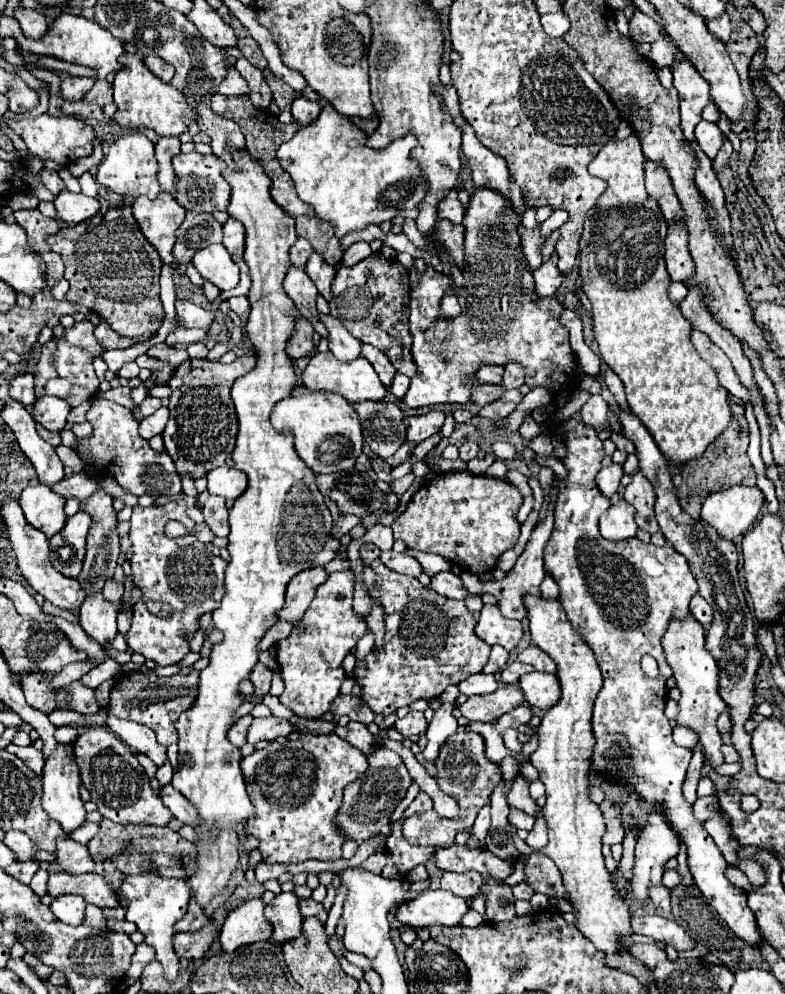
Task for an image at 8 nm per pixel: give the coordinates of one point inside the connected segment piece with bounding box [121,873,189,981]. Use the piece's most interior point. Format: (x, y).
(154, 904)

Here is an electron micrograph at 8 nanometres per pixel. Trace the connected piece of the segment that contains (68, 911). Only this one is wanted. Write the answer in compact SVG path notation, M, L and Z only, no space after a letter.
M63 895L53 899L51 911L55 917L67 925L81 925L85 919L85 901L79 895Z

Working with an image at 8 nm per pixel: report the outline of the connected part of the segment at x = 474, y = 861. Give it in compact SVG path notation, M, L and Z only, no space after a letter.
M451 845L447 849L437 849L435 851L435 865L441 871L479 871L485 879L495 877L495 879L505 879L509 877L515 869L513 863L501 861L487 849L467 849L467 845Z

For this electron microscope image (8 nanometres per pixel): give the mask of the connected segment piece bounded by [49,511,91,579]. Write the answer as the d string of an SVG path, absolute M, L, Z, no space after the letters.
M83 511L75 513L73 517L67 519L65 527L61 529L63 543L59 547L59 553L51 553L49 561L59 569L59 573L77 579L83 567L83 557L85 557L85 537L91 527L91 517Z

